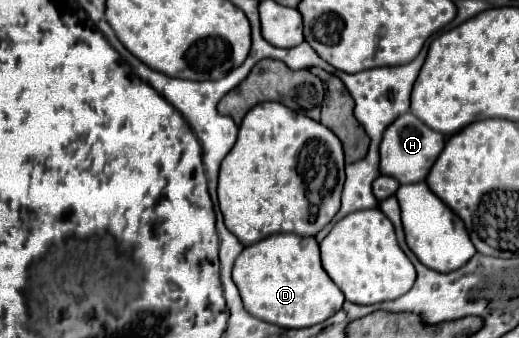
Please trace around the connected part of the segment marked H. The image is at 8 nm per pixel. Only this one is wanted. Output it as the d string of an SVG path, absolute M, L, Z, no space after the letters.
M406 112L394 120L382 136L380 142L380 174L394 176L400 184L412 184L426 180L434 160L444 148L444 134L428 128L422 120L418 120L412 112Z

